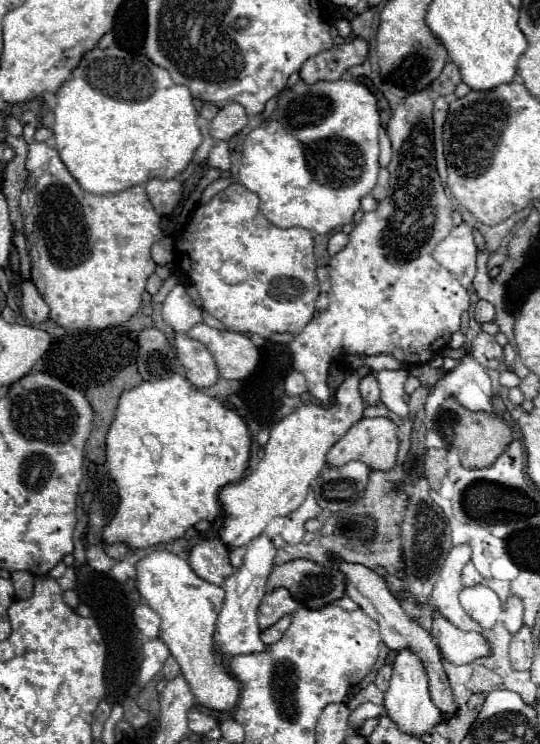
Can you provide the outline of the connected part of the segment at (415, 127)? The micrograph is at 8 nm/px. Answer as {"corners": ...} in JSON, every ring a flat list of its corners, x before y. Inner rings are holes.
{"corners":[[428,90,404,98,392,112,386,132,394,150,388,164,388,196,378,204,374,212,362,216,362,220,348,234,346,248,332,256,328,264,332,280,332,290,328,292,328,308,312,318,308,326,290,342,294,368,304,372,308,390,322,404,328,404,330,400,326,378,328,366,334,358,344,358,348,354,390,354,402,364,424,364,434,358,438,350,448,346,450,336,460,330,462,312,470,306,471,290,462,288,456,276,452,276,432,258,434,246,456,226,452,224,452,200,446,196,434,166,432,100,428,96]]}

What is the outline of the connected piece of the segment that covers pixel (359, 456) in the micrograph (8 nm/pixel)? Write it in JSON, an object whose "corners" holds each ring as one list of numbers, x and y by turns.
{"corners":[[362,418,356,422,328,452,326,462,330,466,344,466,352,460,360,460,368,464,372,470,388,472,396,466,396,454,398,454,400,442,398,442,398,424,390,418]]}

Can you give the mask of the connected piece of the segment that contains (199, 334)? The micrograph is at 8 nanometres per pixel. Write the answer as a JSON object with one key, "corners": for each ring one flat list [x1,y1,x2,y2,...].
{"corners":[[196,324,188,336,200,340,210,350,220,376,226,380,246,380,258,366,259,350,244,334,216,330,208,324]]}

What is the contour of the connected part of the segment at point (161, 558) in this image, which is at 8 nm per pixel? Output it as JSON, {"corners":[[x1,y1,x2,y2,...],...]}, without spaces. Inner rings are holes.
{"corners":[[166,550,152,552,144,560,140,560,136,568,138,592,144,602,162,618,160,638,180,664,182,674,190,684,190,690,196,696,198,704,212,712,232,712,238,704,240,684,224,666,218,646,212,638,216,632,218,614,224,604,224,590,198,578,184,558]]}

